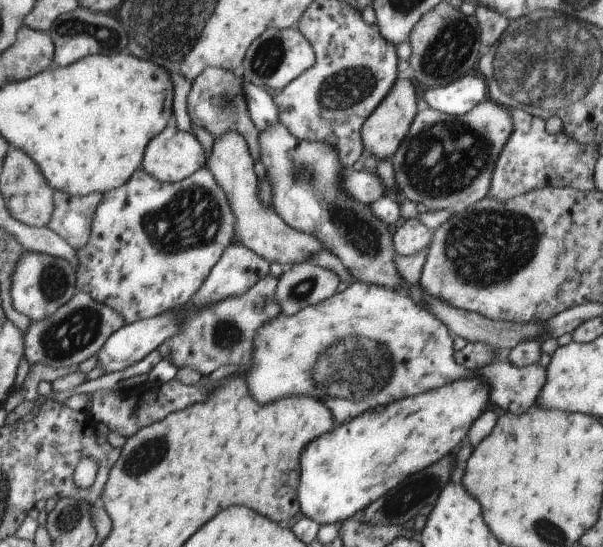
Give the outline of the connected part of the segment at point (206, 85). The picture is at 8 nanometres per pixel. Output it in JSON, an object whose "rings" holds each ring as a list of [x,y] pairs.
{"rings":[[[220,67],[205,68],[194,80],[187,96],[187,111],[194,125],[203,126],[212,133],[213,138],[221,137],[228,131],[238,131],[249,146],[254,160],[259,156],[259,130],[250,118],[247,102],[243,95],[243,80],[238,72]]]}

